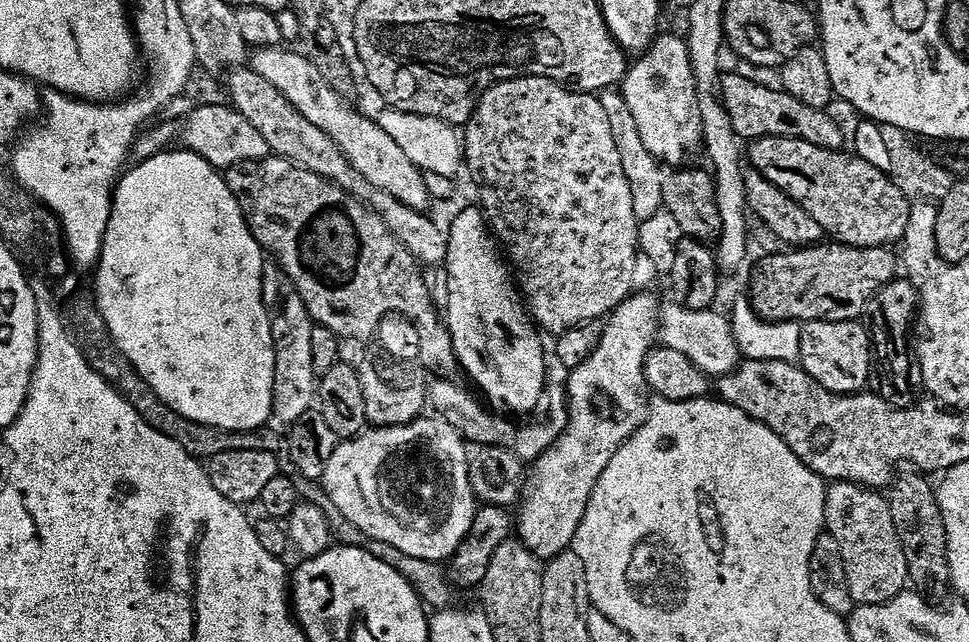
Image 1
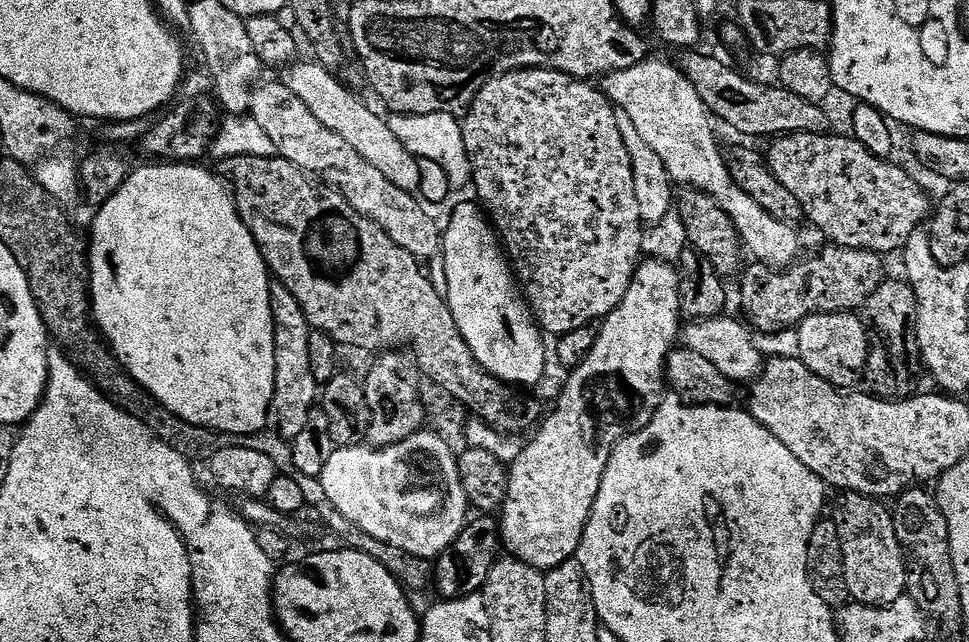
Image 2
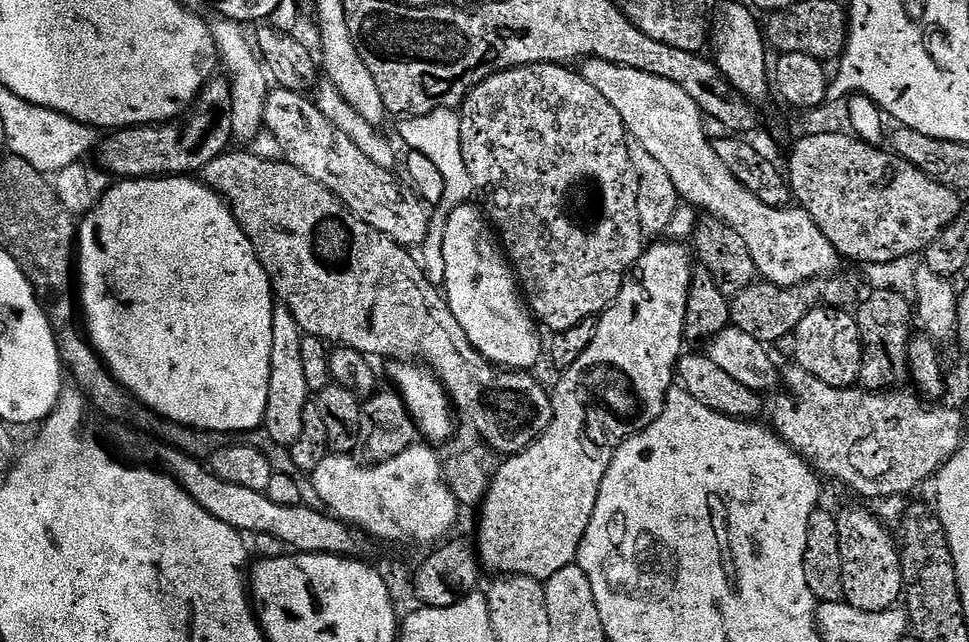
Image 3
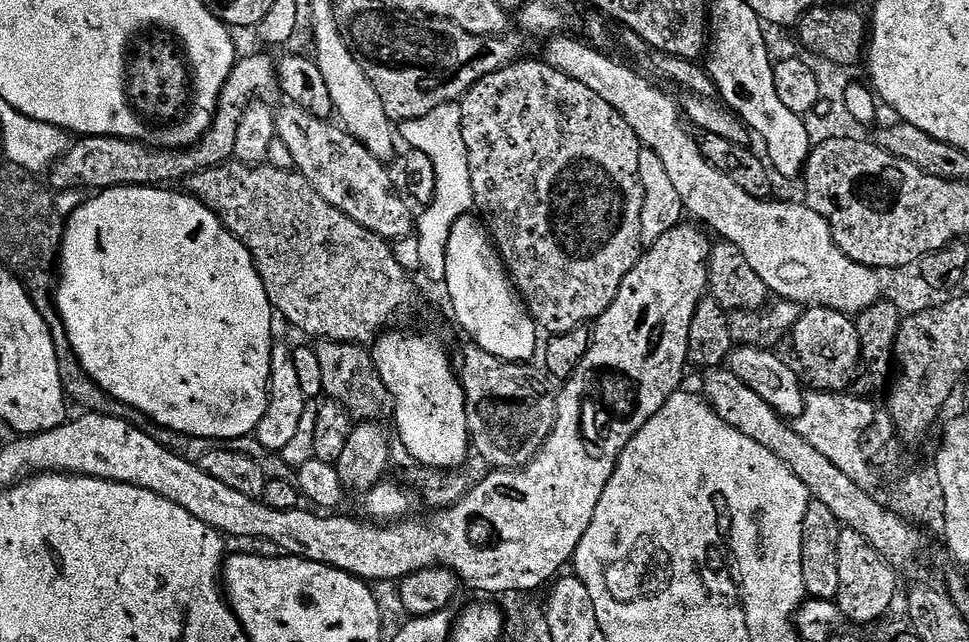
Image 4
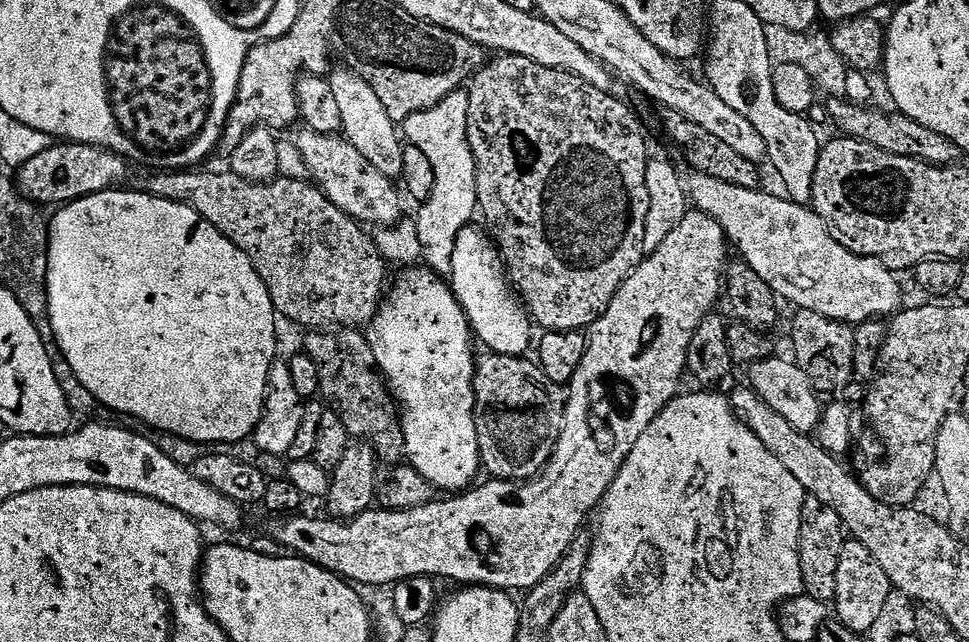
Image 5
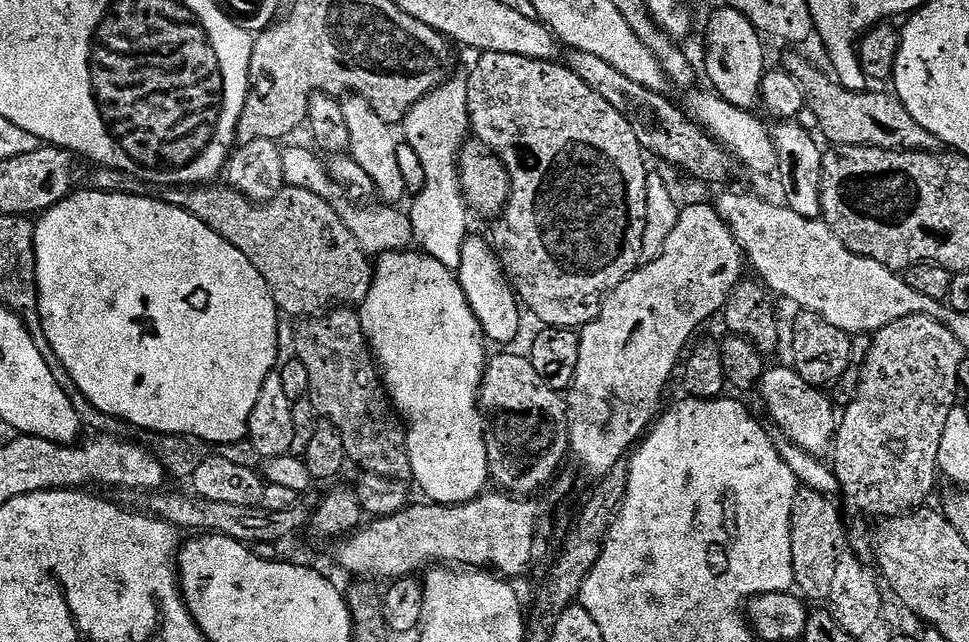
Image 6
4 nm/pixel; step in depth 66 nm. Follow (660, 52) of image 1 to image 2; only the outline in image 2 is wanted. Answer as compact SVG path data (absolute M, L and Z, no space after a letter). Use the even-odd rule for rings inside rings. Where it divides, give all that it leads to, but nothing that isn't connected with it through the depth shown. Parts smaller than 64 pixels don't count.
M647 59L643 64L634 66L630 70L612 73L603 81L604 95L612 101L623 116L630 118L630 122L634 122L634 130L638 130L638 134L642 134L642 142L646 142L646 146L650 146L650 150L654 150L654 154L662 158L668 177L673 182L677 185L682 184L680 186L685 189L705 192L706 195L716 200L718 206L729 215L730 221L737 228L740 241L747 255L753 256L751 257L753 261L767 264L775 270L787 270L793 267L801 259L800 236L795 232L797 229L793 225L783 224L770 214L766 214L766 210L762 210L762 206L758 206L754 198L747 196L737 184L732 183L731 167L726 160L724 164L723 158L720 157L720 148L716 145L715 134L712 133L713 121L710 119L709 110L702 102L702 98L698 98L698 90L687 80L675 63L667 64L664 60L652 59Z

